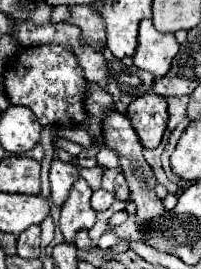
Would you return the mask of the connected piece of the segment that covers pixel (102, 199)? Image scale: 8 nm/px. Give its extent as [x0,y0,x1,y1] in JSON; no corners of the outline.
[91,188,115,212]

